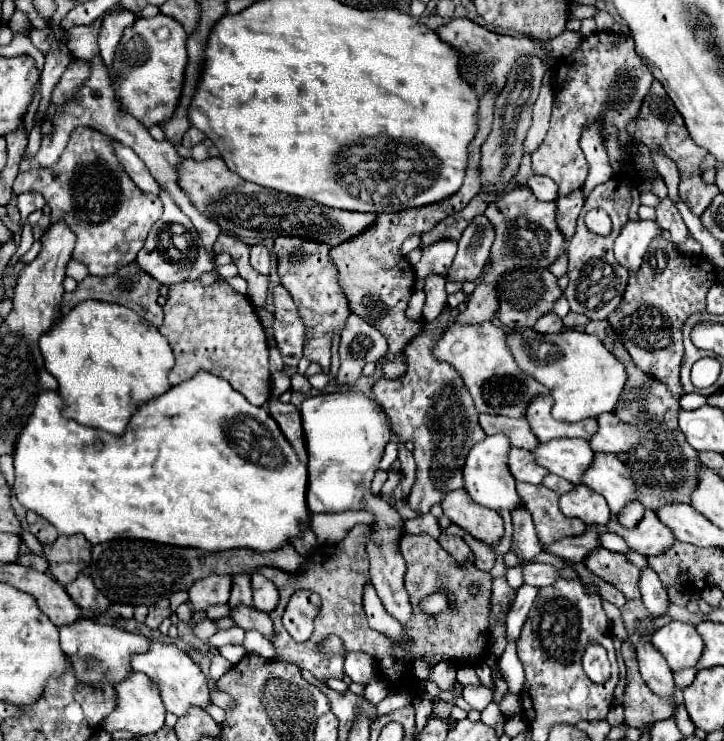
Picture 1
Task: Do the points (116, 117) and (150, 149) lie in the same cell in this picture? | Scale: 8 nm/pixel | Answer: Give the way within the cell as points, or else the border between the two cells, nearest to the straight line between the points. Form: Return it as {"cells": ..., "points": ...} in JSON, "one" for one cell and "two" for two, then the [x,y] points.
{"cells":"one","points":[[140,136]]}

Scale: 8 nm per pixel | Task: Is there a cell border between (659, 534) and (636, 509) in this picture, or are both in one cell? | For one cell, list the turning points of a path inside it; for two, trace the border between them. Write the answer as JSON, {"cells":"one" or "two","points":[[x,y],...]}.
{"cells":"two","points":[[617,517],[617,520],[621,523],[621,526],[624,526],[628,529],[633,529],[643,519],[646,509]]}

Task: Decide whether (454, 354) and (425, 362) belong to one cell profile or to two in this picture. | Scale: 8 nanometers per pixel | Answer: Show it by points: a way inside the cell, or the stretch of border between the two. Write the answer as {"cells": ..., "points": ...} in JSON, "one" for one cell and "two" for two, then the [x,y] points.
{"cells":"two","points":[[448,327],[443,337],[433,348],[435,358],[447,361],[457,369],[473,397],[475,408],[480,414]]}

